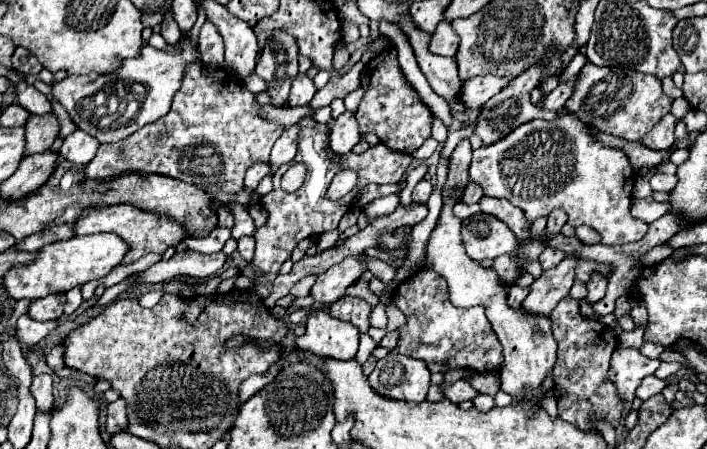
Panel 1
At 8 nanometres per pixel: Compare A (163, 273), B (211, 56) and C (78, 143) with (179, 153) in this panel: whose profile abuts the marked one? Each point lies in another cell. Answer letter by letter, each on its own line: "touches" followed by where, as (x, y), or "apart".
A: apart
B: touches (210, 66)
C: touches (93, 156)

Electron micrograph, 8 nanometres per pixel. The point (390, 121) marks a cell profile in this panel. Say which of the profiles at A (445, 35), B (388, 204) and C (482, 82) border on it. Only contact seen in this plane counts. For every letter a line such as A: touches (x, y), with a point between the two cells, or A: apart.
A: apart
B: apart
C: apart

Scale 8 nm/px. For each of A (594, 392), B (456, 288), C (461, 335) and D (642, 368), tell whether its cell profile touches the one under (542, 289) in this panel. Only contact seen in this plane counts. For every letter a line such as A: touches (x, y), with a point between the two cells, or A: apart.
A: touches (557, 304)
B: touches (533, 314)
C: apart
D: apart

